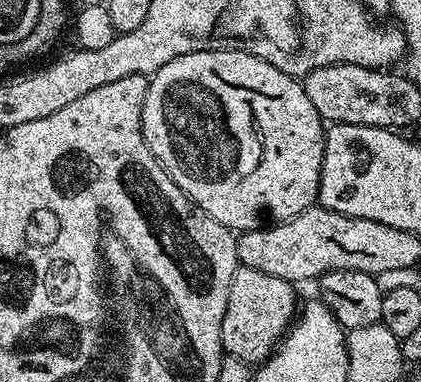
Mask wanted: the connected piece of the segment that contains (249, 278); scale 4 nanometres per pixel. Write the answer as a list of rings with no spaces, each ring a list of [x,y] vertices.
[[[240,266],[232,278],[232,286],[228,290],[228,306],[224,310],[222,347],[225,355],[240,358],[251,366],[269,360],[296,319],[294,288],[295,285],[284,278]]]

